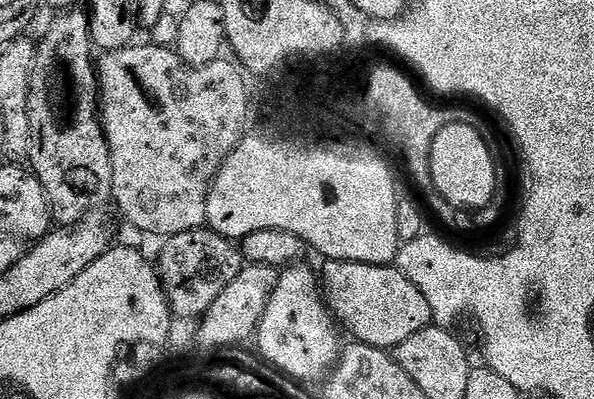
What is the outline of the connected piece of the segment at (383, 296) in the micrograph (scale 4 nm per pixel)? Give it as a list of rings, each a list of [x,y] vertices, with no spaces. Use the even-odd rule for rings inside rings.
[[[325,260],[323,264],[323,269],[322,267],[320,269],[320,278],[324,298],[337,322],[343,328],[345,326],[359,344],[386,350],[395,349],[403,340],[410,339],[410,336],[433,324],[430,303],[427,302],[422,291],[406,279],[395,266],[379,266],[344,260]]]

